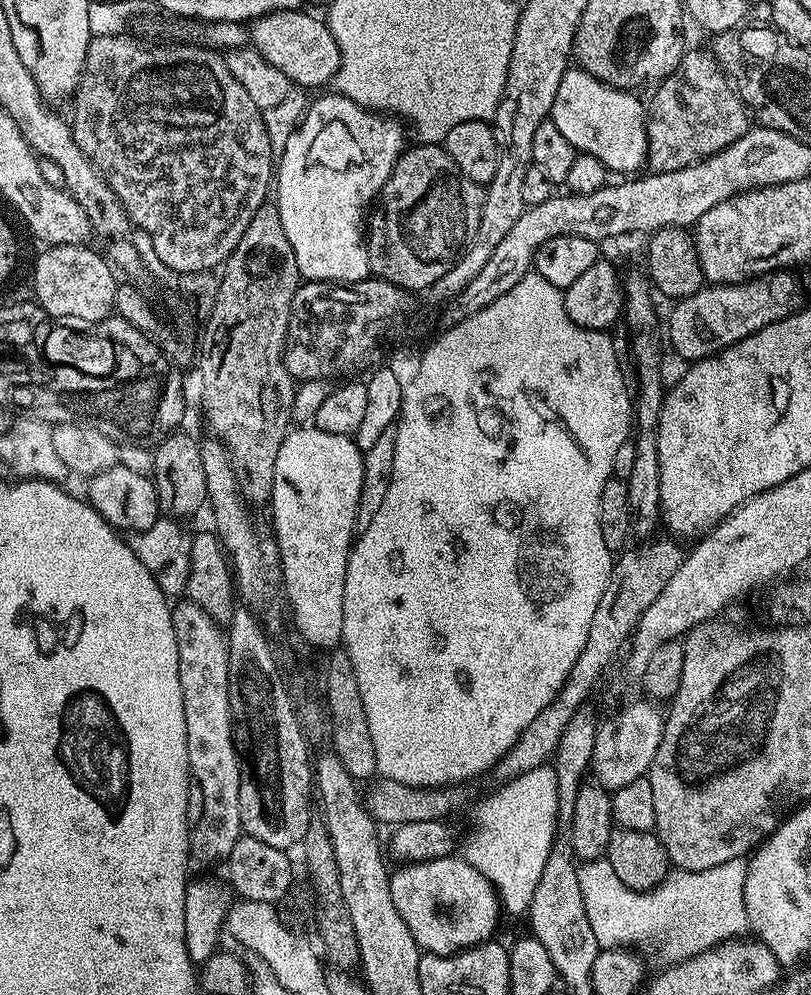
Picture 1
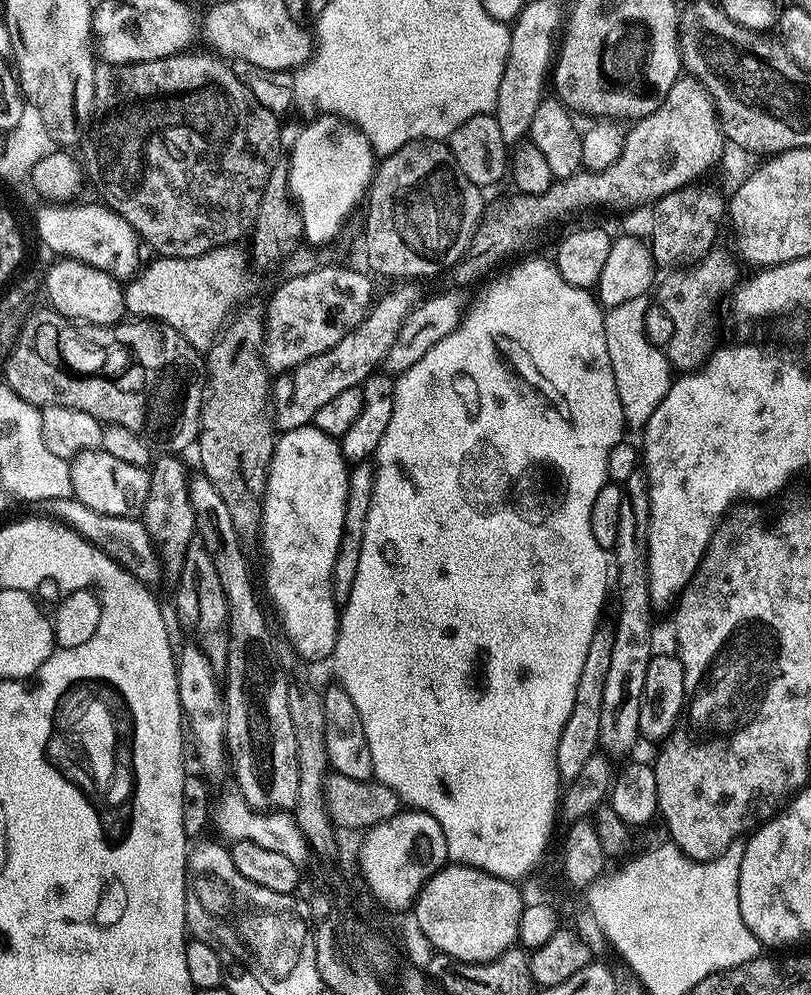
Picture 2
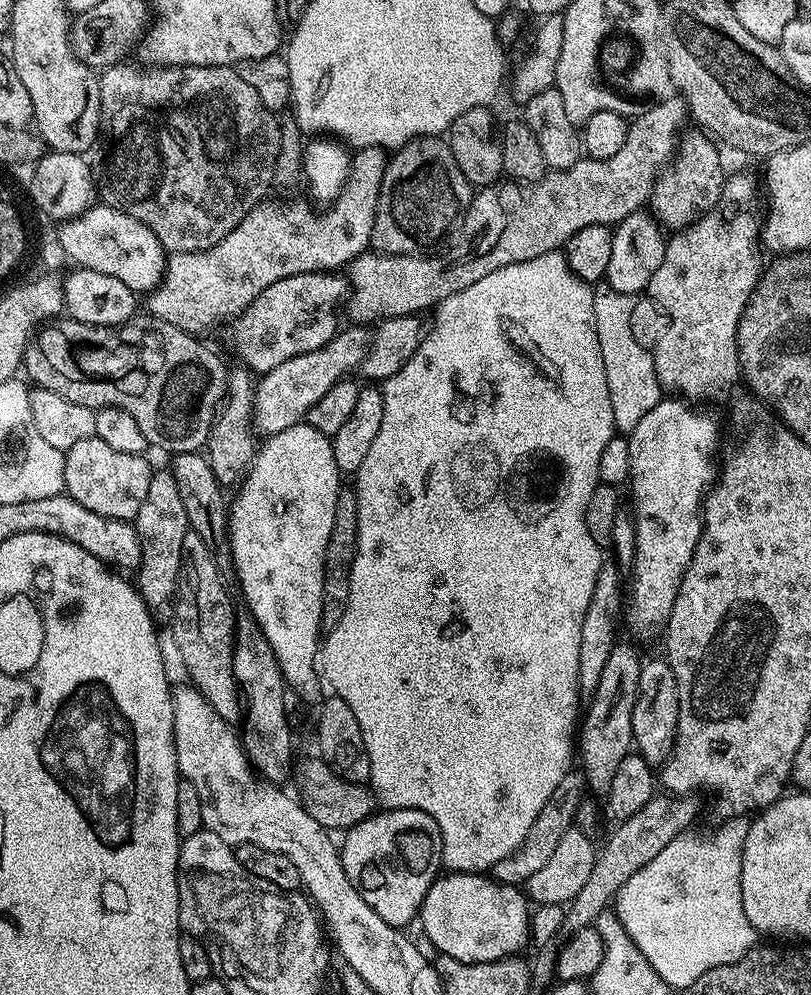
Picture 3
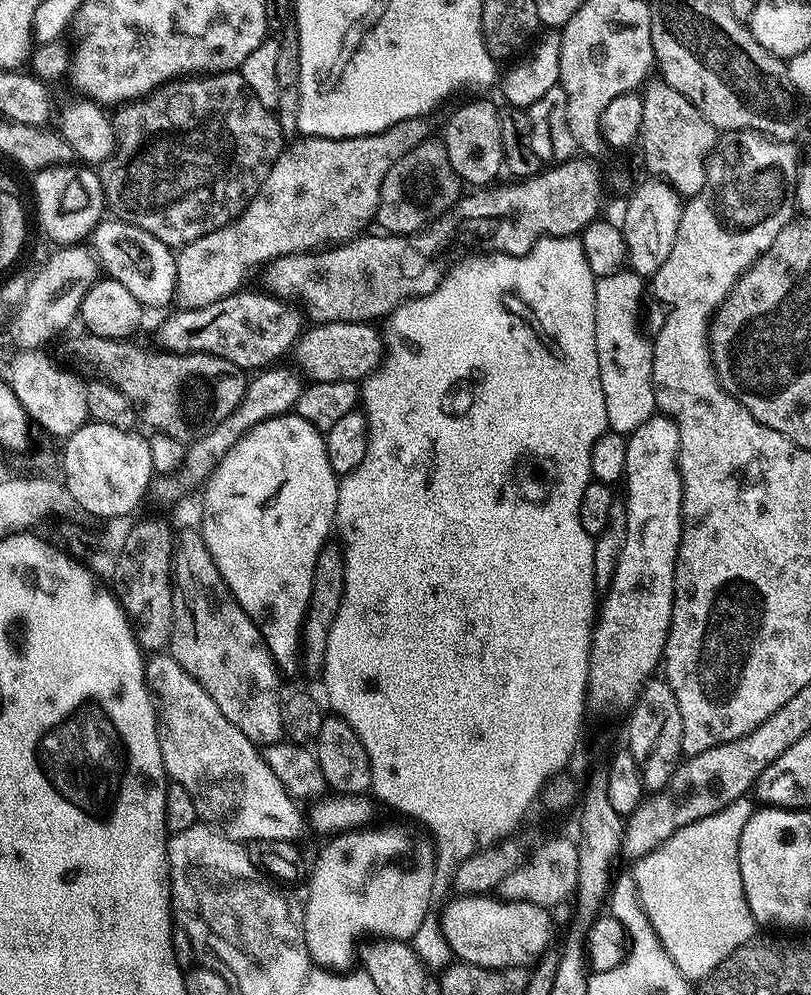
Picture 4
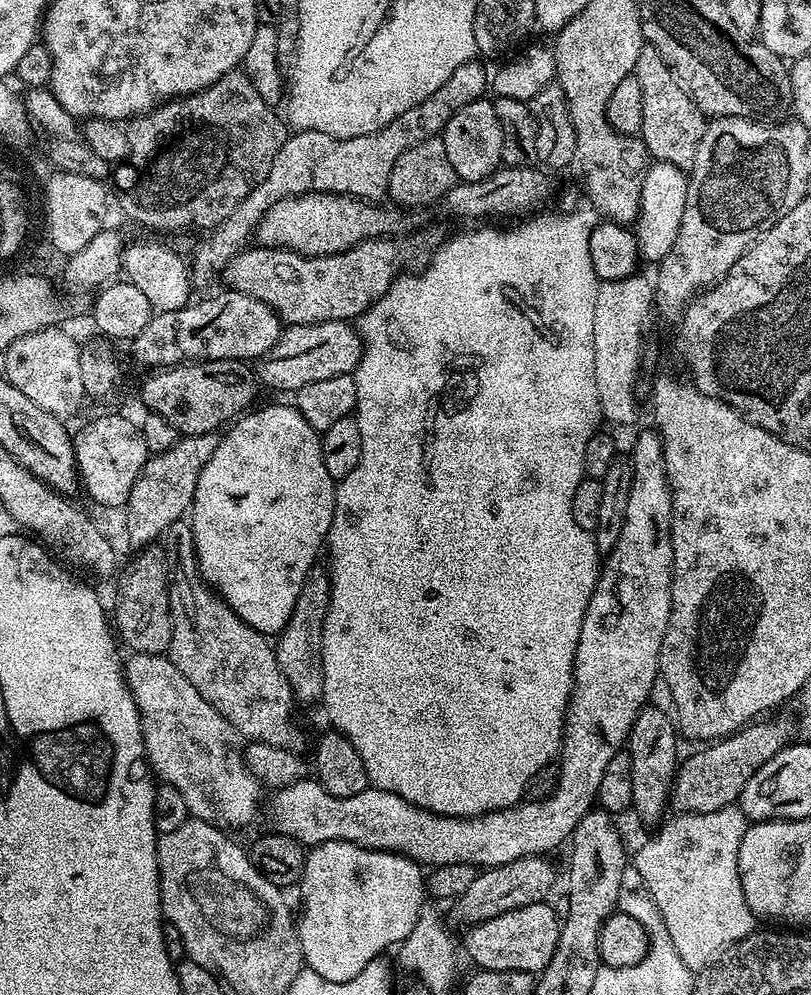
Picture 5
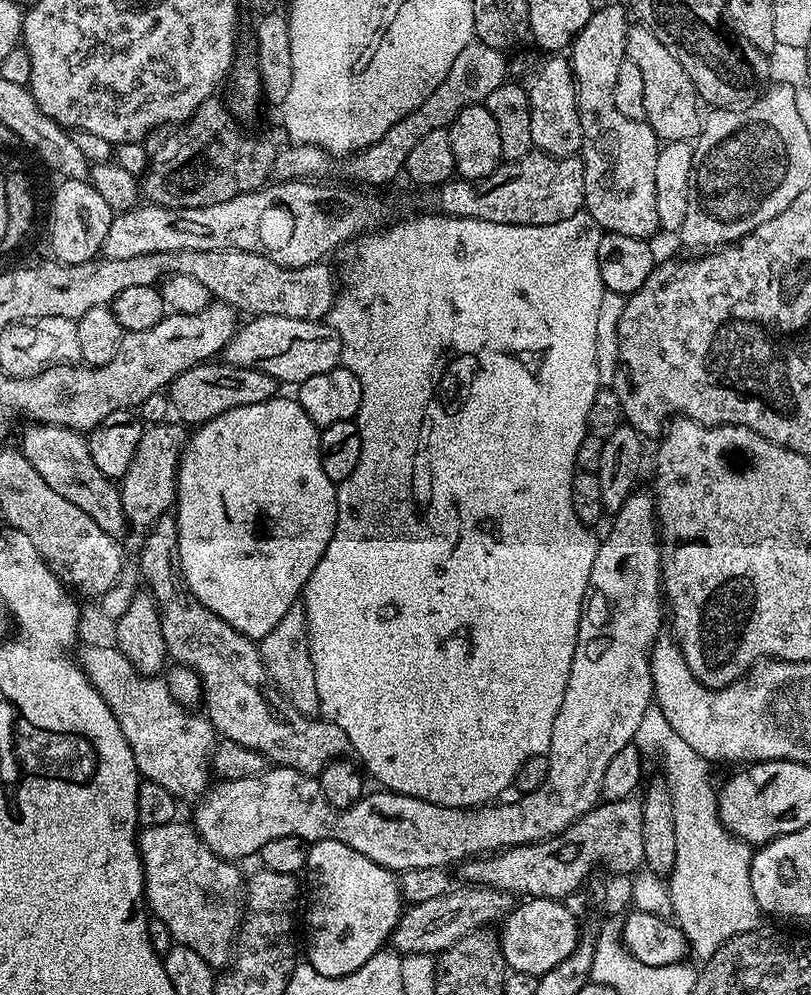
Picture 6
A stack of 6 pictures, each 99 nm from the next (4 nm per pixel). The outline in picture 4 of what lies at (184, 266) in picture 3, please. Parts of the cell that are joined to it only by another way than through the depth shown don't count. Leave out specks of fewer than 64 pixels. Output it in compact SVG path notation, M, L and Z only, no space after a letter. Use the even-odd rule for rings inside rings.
M423 119L403 120L378 134L338 138L305 136L289 143L274 162L274 166L270 166L266 182L262 182L258 194L254 194L254 198L244 207L240 216L232 223L185 244L175 253L175 303L181 309L210 306L210 302L218 302L241 291L255 268L263 269L283 256L347 244L349 240L365 235L369 231L368 223L371 225L375 221L380 205L382 182L386 174L390 174L390 166L394 166L394 162L398 162L402 154L410 154L414 146L425 140L424 124Z

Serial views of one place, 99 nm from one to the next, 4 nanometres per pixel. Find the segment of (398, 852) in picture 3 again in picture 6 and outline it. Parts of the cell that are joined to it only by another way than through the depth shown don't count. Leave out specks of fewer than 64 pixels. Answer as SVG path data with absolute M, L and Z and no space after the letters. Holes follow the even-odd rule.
M317 840L309 847L306 876L312 879L312 905L308 908L308 924L312 929L308 932L307 963L318 970L318 974L330 978L357 972L375 952L381 951L389 943L400 920L402 897L397 877L341 840Z

